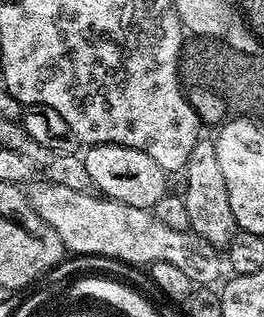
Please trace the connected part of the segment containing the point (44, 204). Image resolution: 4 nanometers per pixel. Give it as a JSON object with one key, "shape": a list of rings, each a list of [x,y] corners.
{"shape":[[[44,180],[32,181],[25,193],[31,208],[57,232],[66,251],[72,255],[115,257],[138,266],[171,262],[183,270],[183,274],[195,286],[216,285],[215,282],[222,279],[222,272],[224,275],[225,260],[220,249],[211,246],[206,239],[201,239],[191,230],[165,225],[148,209],[127,206],[94,193],[75,192]]]}

